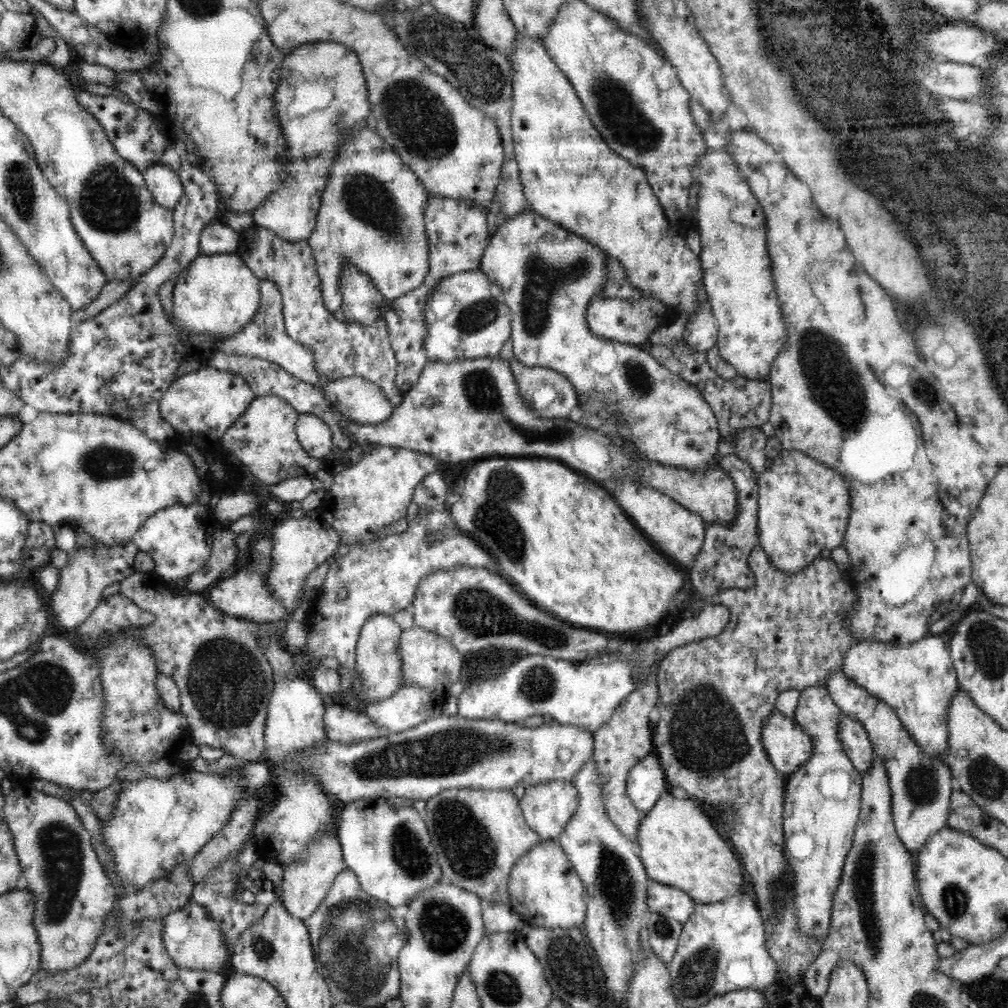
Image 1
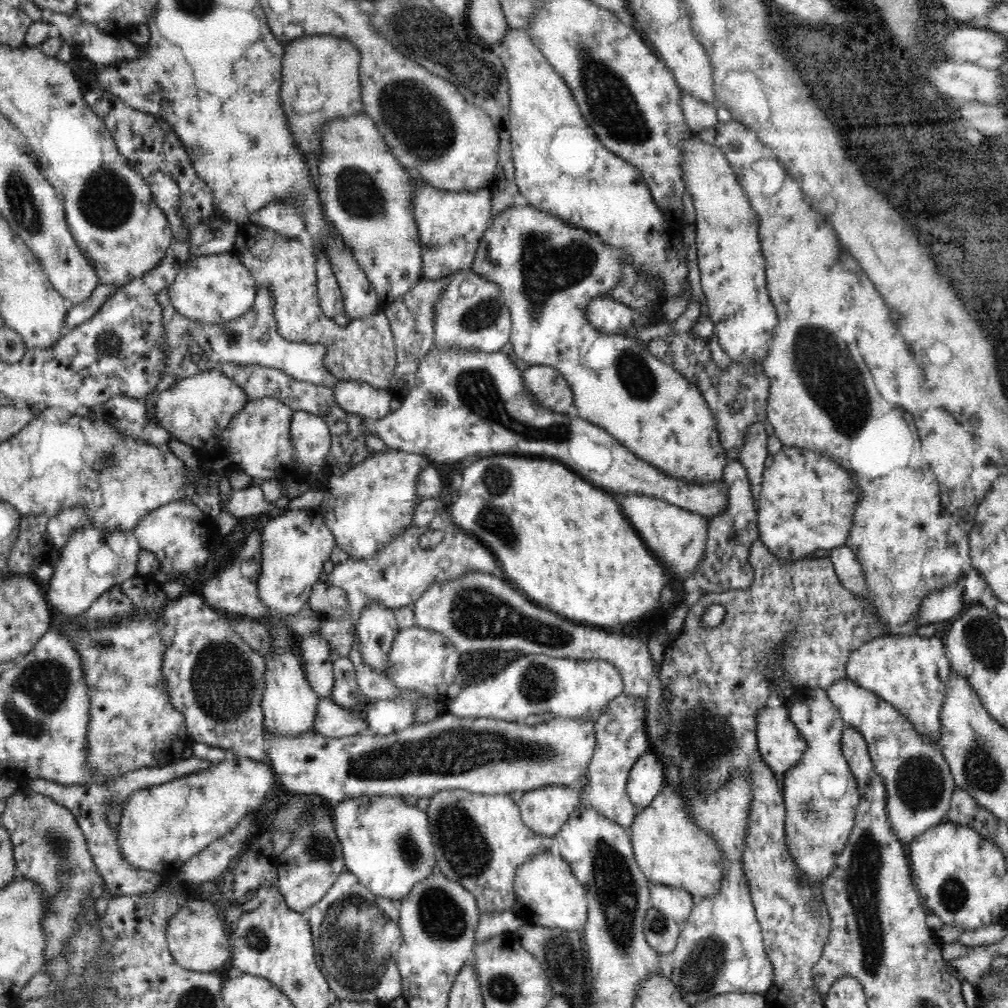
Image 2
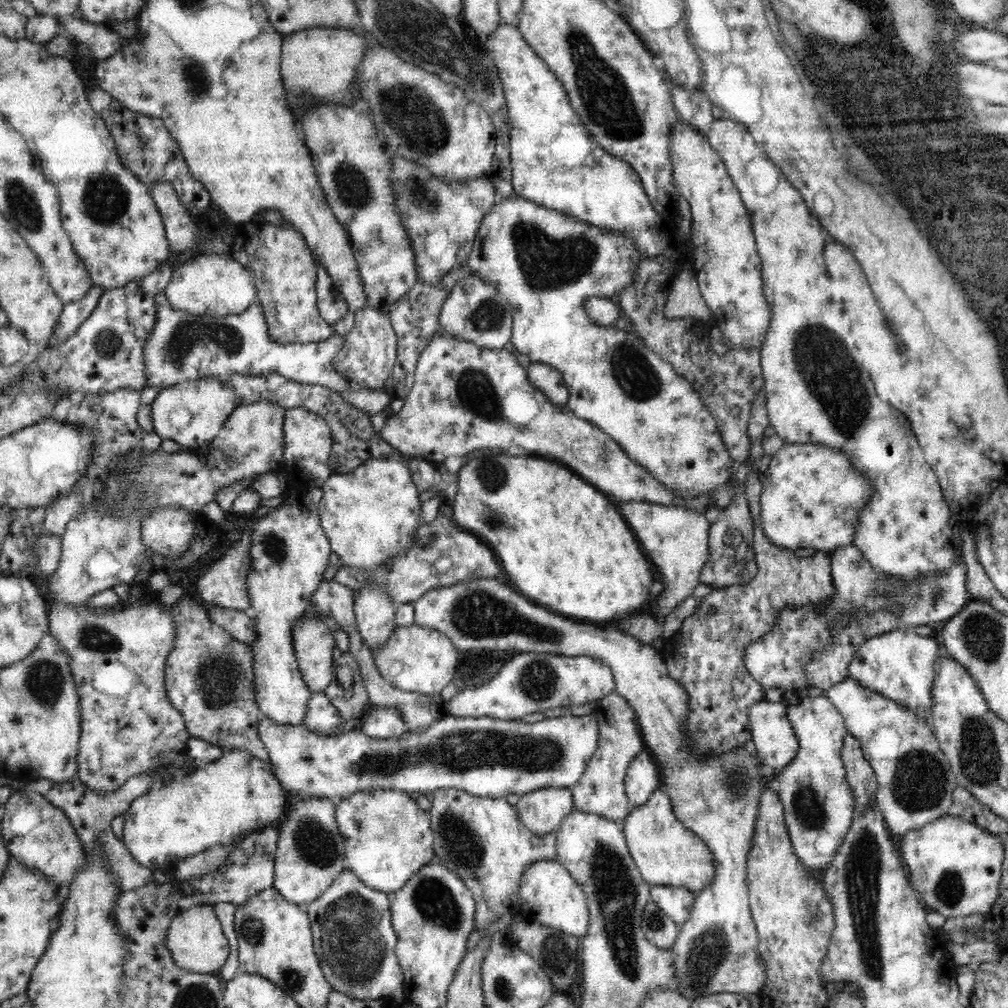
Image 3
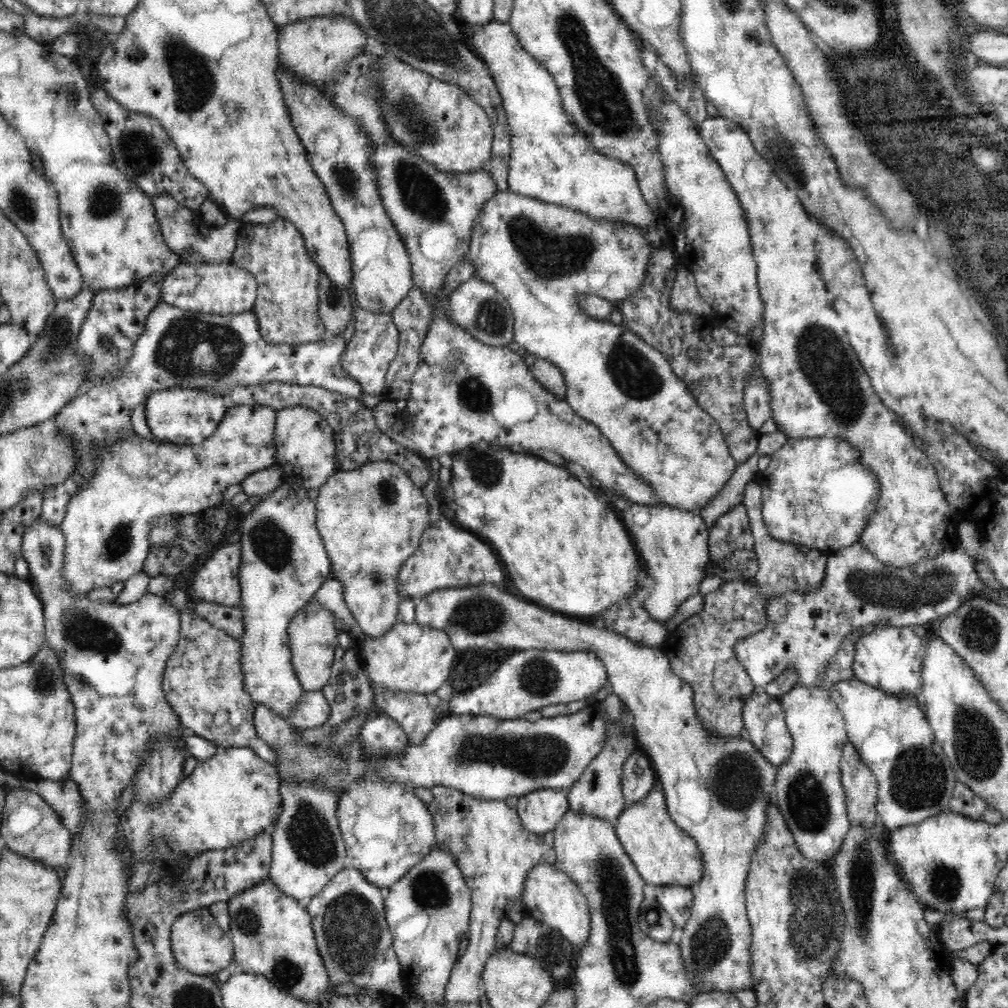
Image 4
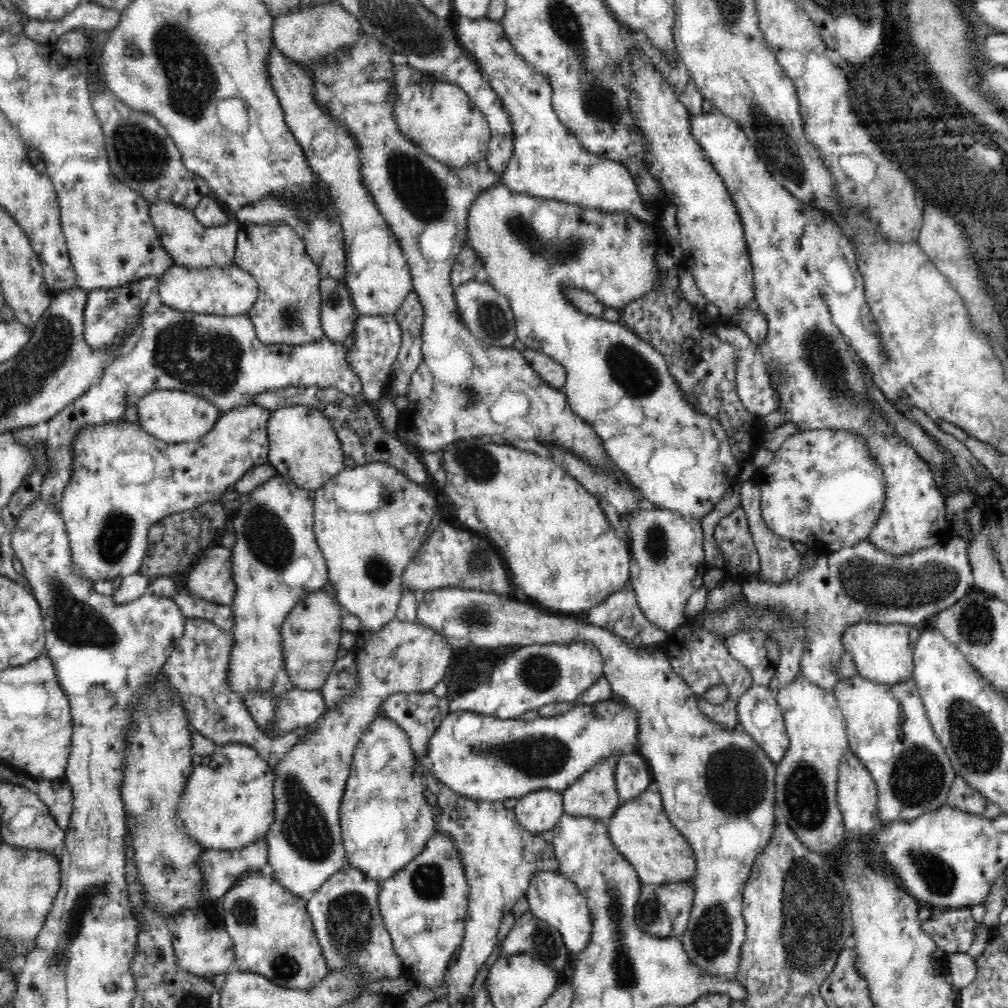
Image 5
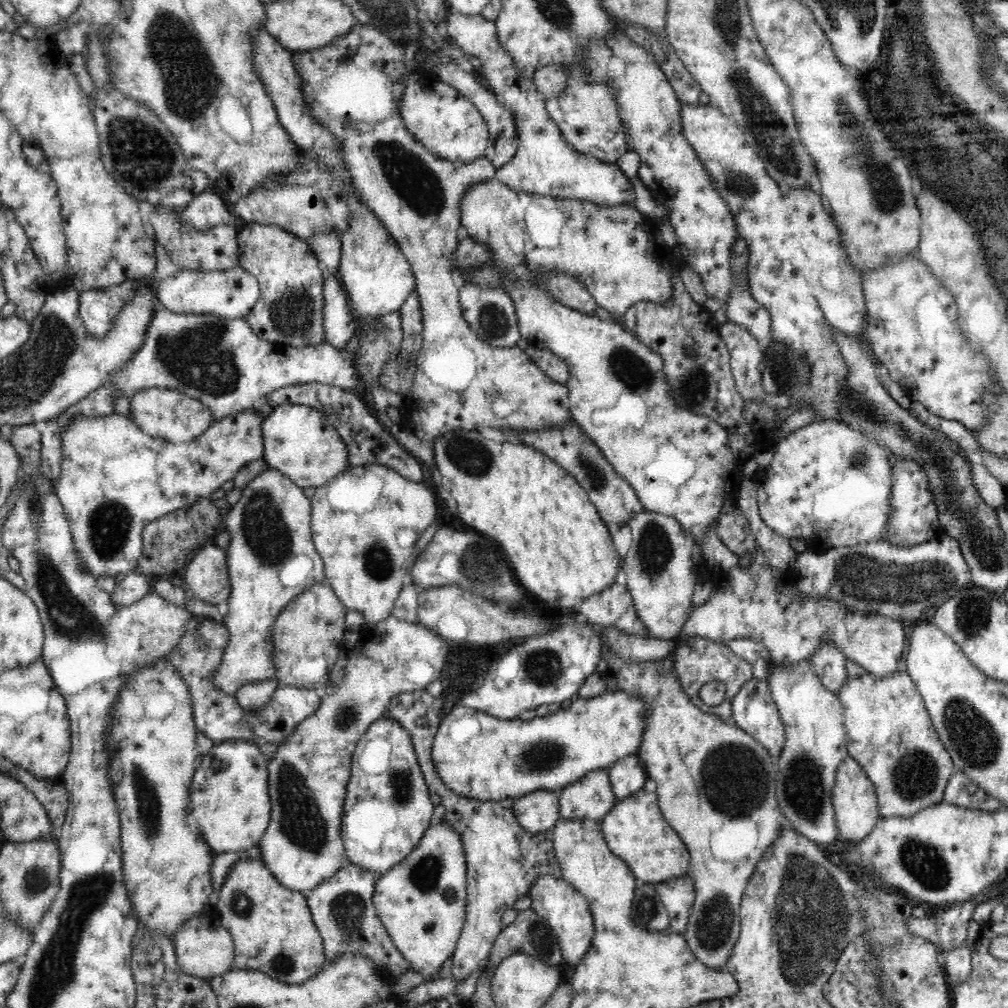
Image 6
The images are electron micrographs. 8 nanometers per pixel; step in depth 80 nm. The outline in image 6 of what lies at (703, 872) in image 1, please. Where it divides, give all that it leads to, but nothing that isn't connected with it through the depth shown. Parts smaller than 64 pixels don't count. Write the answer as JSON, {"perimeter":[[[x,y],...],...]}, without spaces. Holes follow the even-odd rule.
{"perimeter":[[[642,788],[618,800],[600,821],[600,827],[610,850],[630,867],[638,883],[656,884],[688,874],[689,850],[662,816],[655,792],[647,792]]]}

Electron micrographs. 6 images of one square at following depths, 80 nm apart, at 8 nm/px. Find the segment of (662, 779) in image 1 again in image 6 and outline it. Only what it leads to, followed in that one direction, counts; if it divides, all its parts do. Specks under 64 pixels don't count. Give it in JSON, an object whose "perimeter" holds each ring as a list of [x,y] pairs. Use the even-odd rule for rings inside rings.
{"perimeter":[[[637,755],[626,756],[608,767],[611,787],[617,800],[622,800],[644,788],[646,769]]]}

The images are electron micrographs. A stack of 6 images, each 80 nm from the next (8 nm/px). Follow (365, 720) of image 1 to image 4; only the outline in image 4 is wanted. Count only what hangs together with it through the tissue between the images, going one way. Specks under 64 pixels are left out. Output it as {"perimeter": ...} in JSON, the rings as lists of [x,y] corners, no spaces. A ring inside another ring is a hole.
{"perimeter":[[[304,691],[297,707],[284,718],[300,729],[320,727],[330,716],[331,708],[322,691]]]}

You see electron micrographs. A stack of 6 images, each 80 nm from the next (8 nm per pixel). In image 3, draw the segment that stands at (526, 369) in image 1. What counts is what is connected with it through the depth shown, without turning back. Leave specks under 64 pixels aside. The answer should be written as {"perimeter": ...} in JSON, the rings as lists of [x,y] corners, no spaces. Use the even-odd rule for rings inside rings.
{"perimeter":[[[532,362],[527,366],[528,379],[540,389],[554,405],[567,406],[570,391],[561,372],[541,362]]]}

